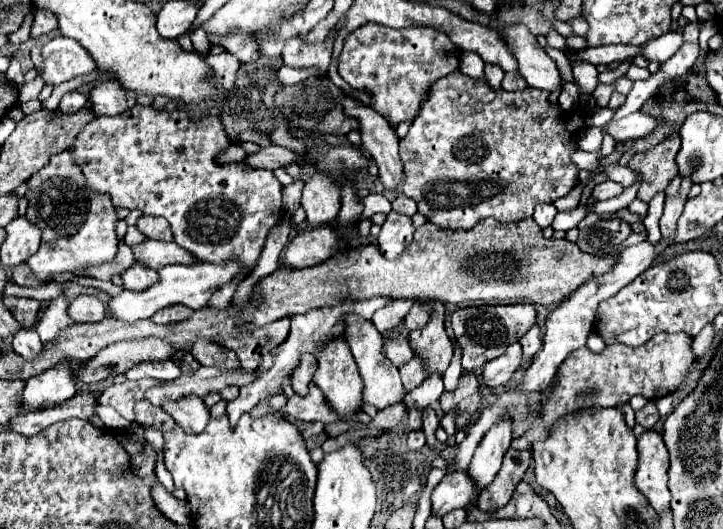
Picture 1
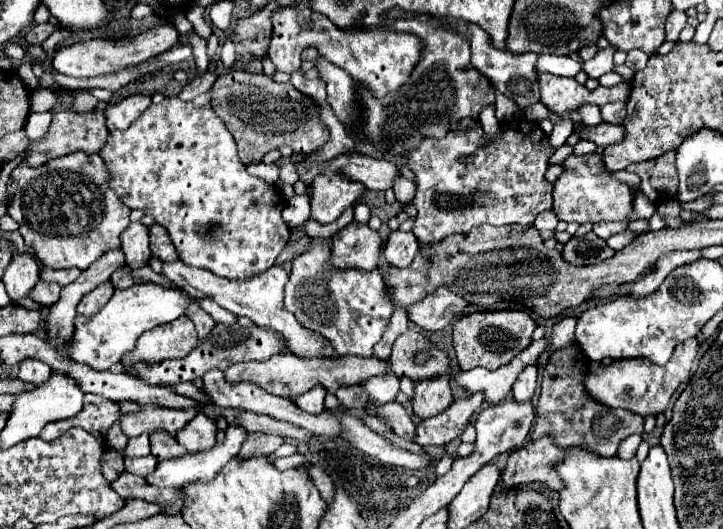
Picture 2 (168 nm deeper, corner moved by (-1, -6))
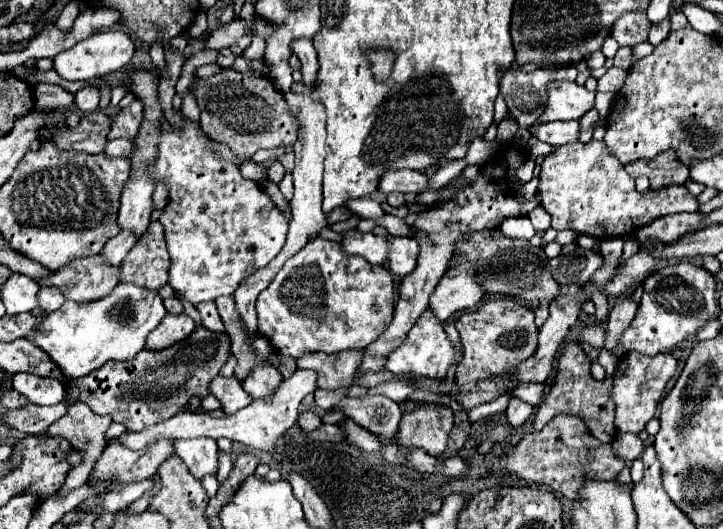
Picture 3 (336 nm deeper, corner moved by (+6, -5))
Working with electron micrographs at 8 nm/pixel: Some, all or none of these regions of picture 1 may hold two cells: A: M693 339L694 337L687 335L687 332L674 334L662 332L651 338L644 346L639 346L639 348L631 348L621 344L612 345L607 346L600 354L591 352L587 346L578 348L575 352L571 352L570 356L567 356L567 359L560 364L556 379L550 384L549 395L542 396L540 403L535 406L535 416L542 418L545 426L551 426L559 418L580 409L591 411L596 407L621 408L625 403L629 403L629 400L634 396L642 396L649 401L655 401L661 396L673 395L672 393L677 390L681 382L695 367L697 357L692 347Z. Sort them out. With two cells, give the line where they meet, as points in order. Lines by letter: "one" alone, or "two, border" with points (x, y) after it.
A: one

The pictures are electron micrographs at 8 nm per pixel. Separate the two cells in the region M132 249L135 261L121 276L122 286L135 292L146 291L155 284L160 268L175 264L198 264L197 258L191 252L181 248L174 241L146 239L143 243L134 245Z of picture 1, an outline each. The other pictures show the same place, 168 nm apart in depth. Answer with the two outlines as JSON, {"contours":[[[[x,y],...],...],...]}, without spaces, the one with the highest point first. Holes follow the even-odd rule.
{"contours":[[[[146,239],[141,244],[132,247],[135,259],[140,263],[151,268],[151,270],[160,270],[160,268],[182,264],[198,264],[197,258],[177,245],[176,242],[162,242],[153,239]]],[[[135,259],[132,266],[127,268],[127,271],[124,271],[121,276],[123,278],[123,287],[131,291],[140,292],[146,291],[147,288],[157,282],[158,271],[151,270],[151,268]]]]}

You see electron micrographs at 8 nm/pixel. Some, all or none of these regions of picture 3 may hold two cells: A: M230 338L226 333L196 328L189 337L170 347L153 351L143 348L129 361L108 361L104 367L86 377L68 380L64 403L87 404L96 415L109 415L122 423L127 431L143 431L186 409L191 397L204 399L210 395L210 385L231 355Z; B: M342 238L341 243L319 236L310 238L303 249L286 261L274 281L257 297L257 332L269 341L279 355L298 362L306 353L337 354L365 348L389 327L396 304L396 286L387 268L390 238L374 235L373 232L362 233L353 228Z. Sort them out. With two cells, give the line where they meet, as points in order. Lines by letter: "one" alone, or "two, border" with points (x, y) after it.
A: one
B: two, border (340, 243), (349, 254), (360, 254), (372, 263), (386, 265)

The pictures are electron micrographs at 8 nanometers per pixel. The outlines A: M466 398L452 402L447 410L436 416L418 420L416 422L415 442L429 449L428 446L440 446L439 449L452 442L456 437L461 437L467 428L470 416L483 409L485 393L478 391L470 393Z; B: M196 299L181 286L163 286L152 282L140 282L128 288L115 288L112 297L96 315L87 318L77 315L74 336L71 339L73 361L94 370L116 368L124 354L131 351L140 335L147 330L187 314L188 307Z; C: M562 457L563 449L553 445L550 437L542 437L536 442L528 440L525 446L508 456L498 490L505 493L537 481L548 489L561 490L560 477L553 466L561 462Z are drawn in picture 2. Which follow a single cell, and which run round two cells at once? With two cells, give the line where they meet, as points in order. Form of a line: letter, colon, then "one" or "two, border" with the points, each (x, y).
A: one
B: one
C: one

